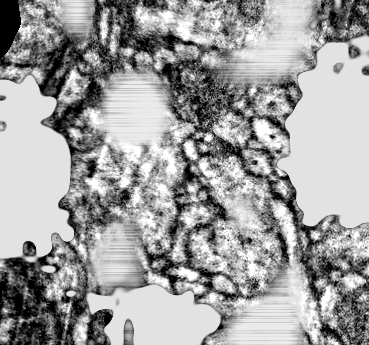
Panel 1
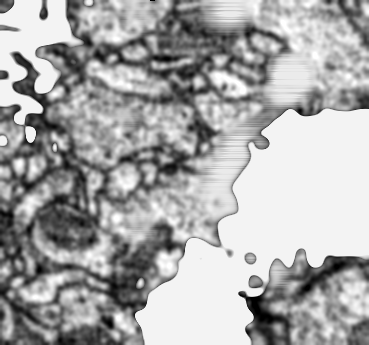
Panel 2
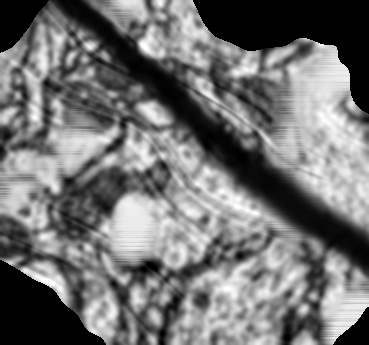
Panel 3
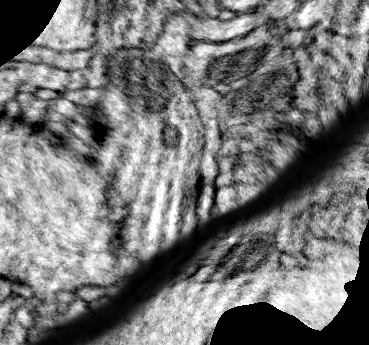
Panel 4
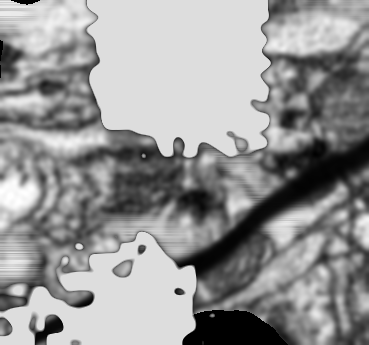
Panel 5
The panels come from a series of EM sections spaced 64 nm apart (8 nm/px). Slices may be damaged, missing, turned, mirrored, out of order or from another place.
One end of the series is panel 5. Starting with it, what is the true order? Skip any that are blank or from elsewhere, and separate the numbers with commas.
5, 4, 3, 2, 1

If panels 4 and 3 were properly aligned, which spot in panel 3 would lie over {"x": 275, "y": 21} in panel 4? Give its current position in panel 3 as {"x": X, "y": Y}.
{"x": 47, "y": 78}

